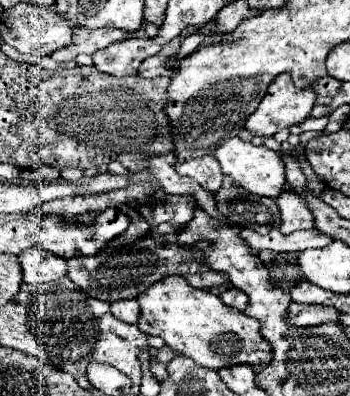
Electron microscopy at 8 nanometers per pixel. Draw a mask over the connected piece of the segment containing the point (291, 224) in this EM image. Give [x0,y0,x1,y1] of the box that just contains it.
[277,191,315,233]

